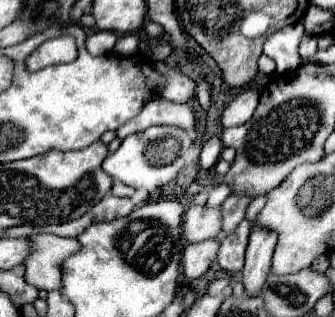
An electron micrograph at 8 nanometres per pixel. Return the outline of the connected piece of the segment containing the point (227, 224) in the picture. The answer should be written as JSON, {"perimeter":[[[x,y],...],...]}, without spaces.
{"perimeter":[[[233,193],[225,203],[223,203],[223,231],[217,239],[223,239],[225,235],[229,235],[243,219],[245,219],[245,209],[249,207],[249,203],[253,201],[251,195],[243,195],[243,193]]]}

